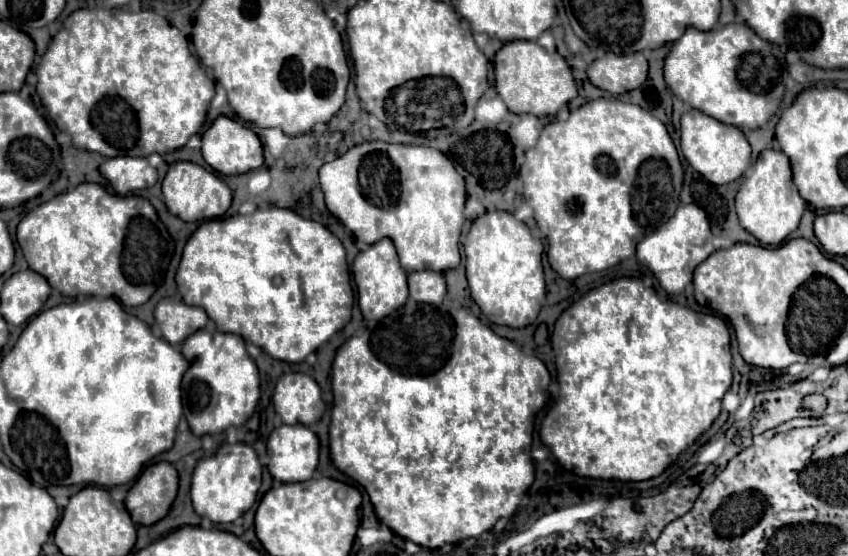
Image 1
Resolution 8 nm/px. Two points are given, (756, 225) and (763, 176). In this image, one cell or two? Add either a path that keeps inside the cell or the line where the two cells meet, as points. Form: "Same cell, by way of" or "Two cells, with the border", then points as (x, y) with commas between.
Same cell, by way of (763, 217)

